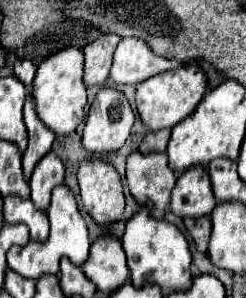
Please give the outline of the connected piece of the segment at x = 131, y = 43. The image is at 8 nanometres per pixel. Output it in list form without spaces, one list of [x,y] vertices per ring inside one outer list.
[[[122,39],[118,43],[118,49],[114,53],[110,79],[122,87],[122,85],[140,85],[144,79],[160,75],[164,71],[178,69],[180,63],[174,59],[164,59],[158,55],[152,55],[150,47],[142,39]]]

